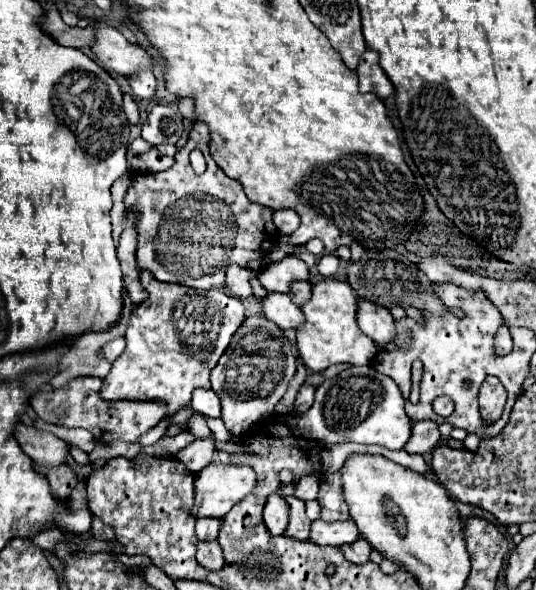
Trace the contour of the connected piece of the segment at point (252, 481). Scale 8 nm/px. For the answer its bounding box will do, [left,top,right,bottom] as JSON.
[194,462,256,516]

